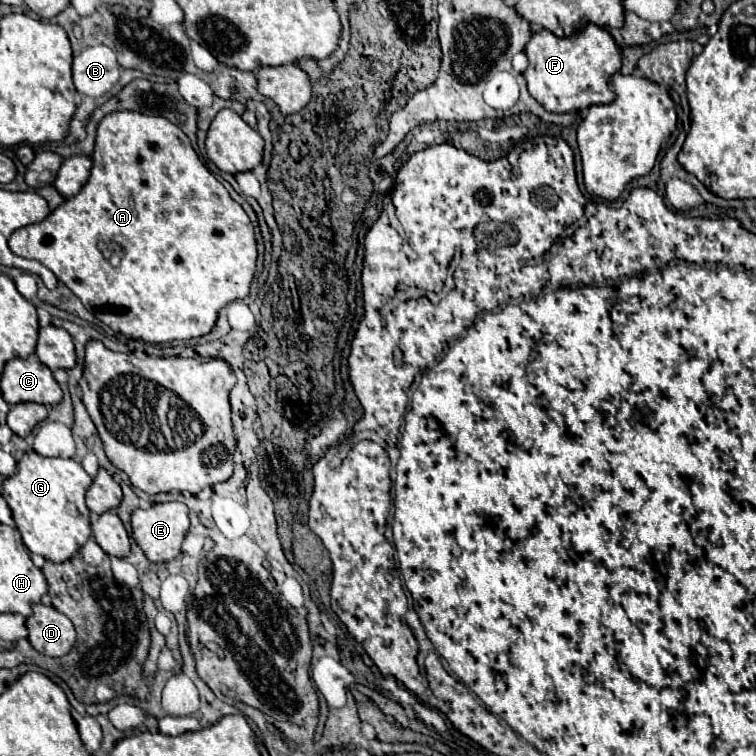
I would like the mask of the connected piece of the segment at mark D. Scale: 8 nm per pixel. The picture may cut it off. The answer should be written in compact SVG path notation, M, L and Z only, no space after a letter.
M34 604L32 616L26 618L30 644L46 656L64 656L76 640L72 622L54 606Z

